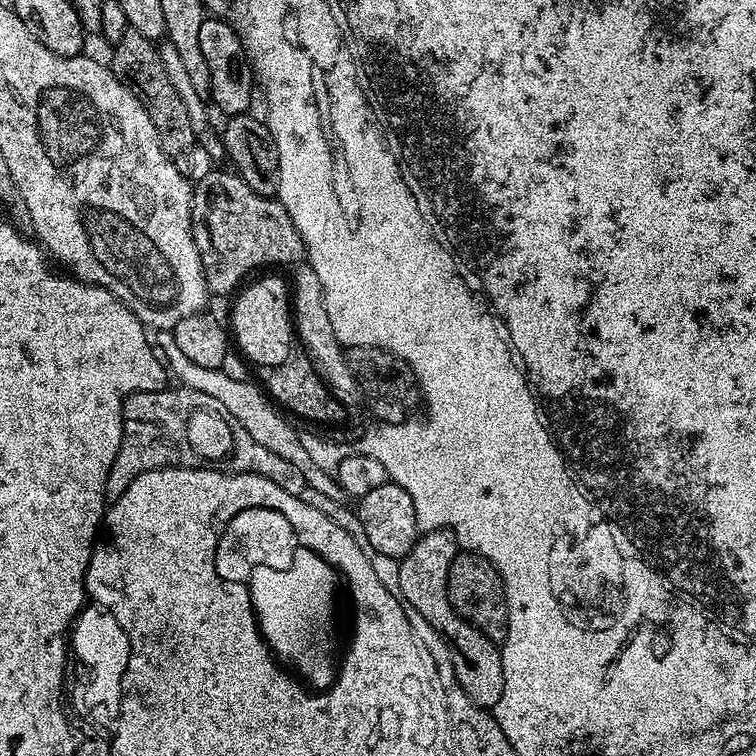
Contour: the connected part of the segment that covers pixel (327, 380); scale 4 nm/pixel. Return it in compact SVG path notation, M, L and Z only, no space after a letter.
M303 266L290 279L290 303L294 321L294 336L302 347L303 355L310 358L314 370L324 380L324 384L337 396L345 406L361 403L362 393L356 375L350 370L345 345L334 334L334 326L330 326L330 314L326 314L326 302L322 294L322 282L318 282L318 274L314 274L311 266Z

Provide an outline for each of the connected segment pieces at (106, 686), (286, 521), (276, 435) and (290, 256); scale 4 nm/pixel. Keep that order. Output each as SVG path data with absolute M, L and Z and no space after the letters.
M91 599L85 603L81 613L74 621L70 632L70 648L88 667L92 681L88 684L88 693L84 700L88 703L88 716L105 733L114 730L116 716L120 714L120 704L126 701L126 668L124 664L134 654L134 645L130 642L130 632L124 628L121 615L100 610Z
M252 504L246 510L232 512L228 520L224 520L224 528L216 536L216 544L212 544L212 576L216 576L216 584L226 590L242 590L248 600L248 613L252 615L252 628L256 631L256 640L264 644L264 652L274 657L280 657L280 648L268 640L268 632L264 632L264 620L260 620L260 608L256 608L256 596L252 596L252 580L256 580L256 572L260 568L268 568L268 572L288 572L292 564L296 564L296 556L300 552L308 552L308 556L316 556L328 572L332 572L332 600L328 600L328 653L334 658L342 652L340 636L350 638L354 630L360 628L360 604L356 600L356 592L352 592L352 580L348 580L348 572L328 560L324 552L312 548L305 529L292 524L288 512L281 508L272 508L268 504Z
M157 331L154 336L154 344L159 355L166 361L171 375L175 379L177 376L180 379L177 381L183 387L193 388L202 394L210 394L210 398L222 402L222 406L226 406L226 410L230 410L232 419L238 425L239 431L243 435L254 438L254 442L258 442L258 446L266 446L266 450L270 450L270 454L278 454L278 458L286 458L286 462L292 463L298 470L298 474L302 474L307 487L318 490L321 494L330 494L330 498L335 500L345 499L345 494L340 489L340 483L329 473L318 470L318 466L314 466L314 462L310 462L310 454L306 454L306 450L302 446L298 428L295 428L291 424L293 421L265 395L259 383L252 384L251 379L235 380L219 368L194 366L194 362L190 362L190 358L186 358L186 354L182 354L182 350L178 350L171 331Z
M228 170L225 176L213 174L195 181L192 190L192 237L204 267L209 293L212 294L235 293L241 287L245 279L243 276L247 272L252 272L263 264L288 264L305 255L304 239L298 234L294 222L288 216L288 211L280 205L279 199L259 196L232 170Z

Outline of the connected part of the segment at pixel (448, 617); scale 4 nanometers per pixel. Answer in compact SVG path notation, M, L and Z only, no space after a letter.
M447 528L425 532L417 539L416 545L399 561L395 571L398 578L399 597L404 604L414 606L426 622L444 637L452 651L452 665L456 684L462 686L466 698L485 710L495 709L504 689L504 658L497 641L486 638L467 620L463 620L448 601L448 575L458 551L456 536Z

